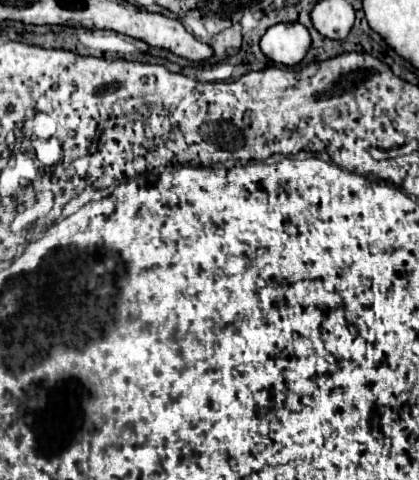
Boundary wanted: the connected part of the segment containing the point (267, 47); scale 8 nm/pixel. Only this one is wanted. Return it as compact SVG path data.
M282 22L266 30L260 40L262 52L276 64L296 66L308 52L312 44L310 32L300 22Z

